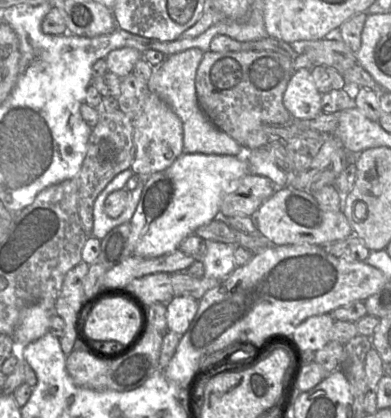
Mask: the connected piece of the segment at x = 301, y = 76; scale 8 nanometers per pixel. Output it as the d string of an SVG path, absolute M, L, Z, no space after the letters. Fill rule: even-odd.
M301 68L292 74L283 94L283 104L293 119L309 120L322 113L321 98L311 69Z

